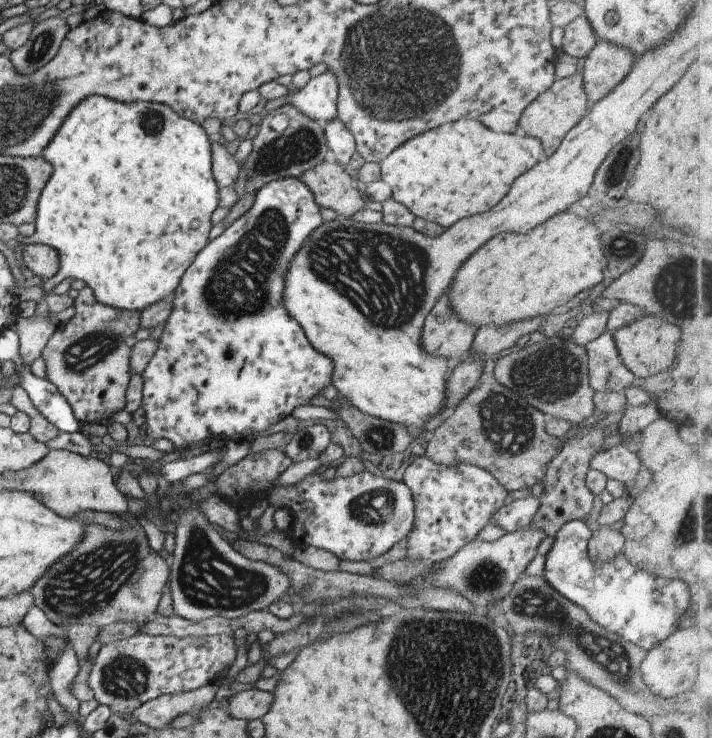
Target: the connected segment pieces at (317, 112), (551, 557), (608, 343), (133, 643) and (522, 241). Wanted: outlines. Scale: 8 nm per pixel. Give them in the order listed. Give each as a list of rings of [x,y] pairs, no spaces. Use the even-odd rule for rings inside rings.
[[[325,69],[321,74],[310,77],[295,93],[289,92],[281,98],[267,100],[262,109],[269,112],[285,103],[291,103],[310,119],[325,124],[337,116],[338,78]]]
[[[584,521],[563,523],[554,534],[551,548],[544,554],[542,576],[561,596],[581,606],[595,624],[646,651],[673,632],[689,602],[687,588],[681,582],[665,584],[663,578],[653,578],[640,571],[628,564],[622,552],[609,563],[595,567],[587,552],[590,535]]]
[[[608,333],[589,341],[585,346],[588,383],[593,392],[618,393],[629,386],[633,375],[624,367],[614,338]]]
[[[137,633],[126,639],[117,638],[114,641],[103,643],[95,656],[93,666],[88,676],[88,687],[93,693],[97,705],[105,705],[111,709],[112,714],[123,718],[144,702],[153,700],[158,696],[172,695],[195,690],[200,686],[216,682],[216,676],[235,658],[235,646],[230,635],[215,636],[153,636]]]
[[[566,209],[533,227],[527,234],[501,233],[489,239],[456,270],[445,294],[427,313],[418,340],[421,350],[432,357],[446,358],[454,366],[466,356],[474,334],[481,326],[505,326],[564,309],[575,294],[595,286],[603,276],[607,260],[601,251],[600,234],[588,217],[577,218]]]

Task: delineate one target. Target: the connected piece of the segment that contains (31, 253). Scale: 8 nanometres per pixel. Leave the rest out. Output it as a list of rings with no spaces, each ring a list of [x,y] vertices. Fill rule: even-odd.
[[[27,241],[21,250],[21,258],[24,266],[44,282],[58,271],[59,257],[53,247]]]

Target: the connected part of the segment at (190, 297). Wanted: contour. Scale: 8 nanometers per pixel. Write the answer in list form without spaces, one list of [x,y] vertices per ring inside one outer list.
[[[297,176],[269,181],[267,184],[257,187],[253,206],[235,222],[226,226],[223,232],[214,240],[207,241],[206,245],[195,255],[193,262],[187,266],[174,290],[172,309],[160,334],[159,346],[140,374],[142,376],[141,405],[145,412],[145,420],[147,420],[144,425],[146,439],[167,438],[177,447],[174,451],[186,449],[199,442],[202,438],[207,438],[207,436],[248,439],[255,436],[253,435],[254,432],[263,432],[263,430],[269,428],[270,424],[286,416],[291,416],[291,411],[295,406],[307,405],[309,398],[313,398],[315,394],[319,394],[318,392],[323,386],[330,384],[330,376],[332,375],[331,361],[326,356],[315,352],[315,349],[305,338],[303,329],[281,306],[283,272],[285,272],[287,265],[290,264],[294,254],[298,252],[300,246],[305,242],[309,233],[322,223],[319,209],[313,193]]]

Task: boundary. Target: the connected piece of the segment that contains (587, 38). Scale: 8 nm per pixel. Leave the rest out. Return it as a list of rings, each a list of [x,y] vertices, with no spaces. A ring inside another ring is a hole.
[[[581,14],[564,26],[560,48],[565,54],[581,61],[596,42],[597,38],[594,36],[586,16]]]

